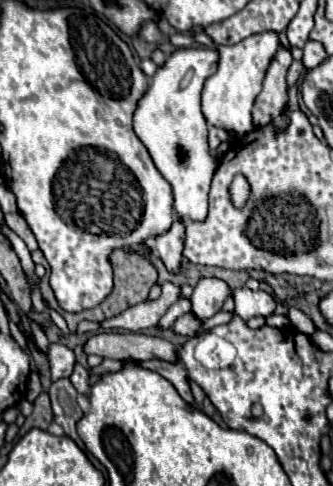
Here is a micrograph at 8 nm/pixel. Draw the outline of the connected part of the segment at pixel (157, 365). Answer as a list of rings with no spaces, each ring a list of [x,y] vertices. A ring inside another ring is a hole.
[[[148,360],[148,362],[142,362],[140,366],[142,366],[142,368],[148,368],[148,370],[154,370],[154,372],[158,372],[160,376],[164,376],[168,382],[174,384],[174,388],[178,390],[178,394],[180,394],[190,406],[200,408],[200,406],[196,404],[196,400],[192,398],[192,392],[190,392],[190,386],[188,386],[188,372],[186,372],[186,368],[184,368],[180,362],[170,364],[170,362],[164,362],[164,360]]]

